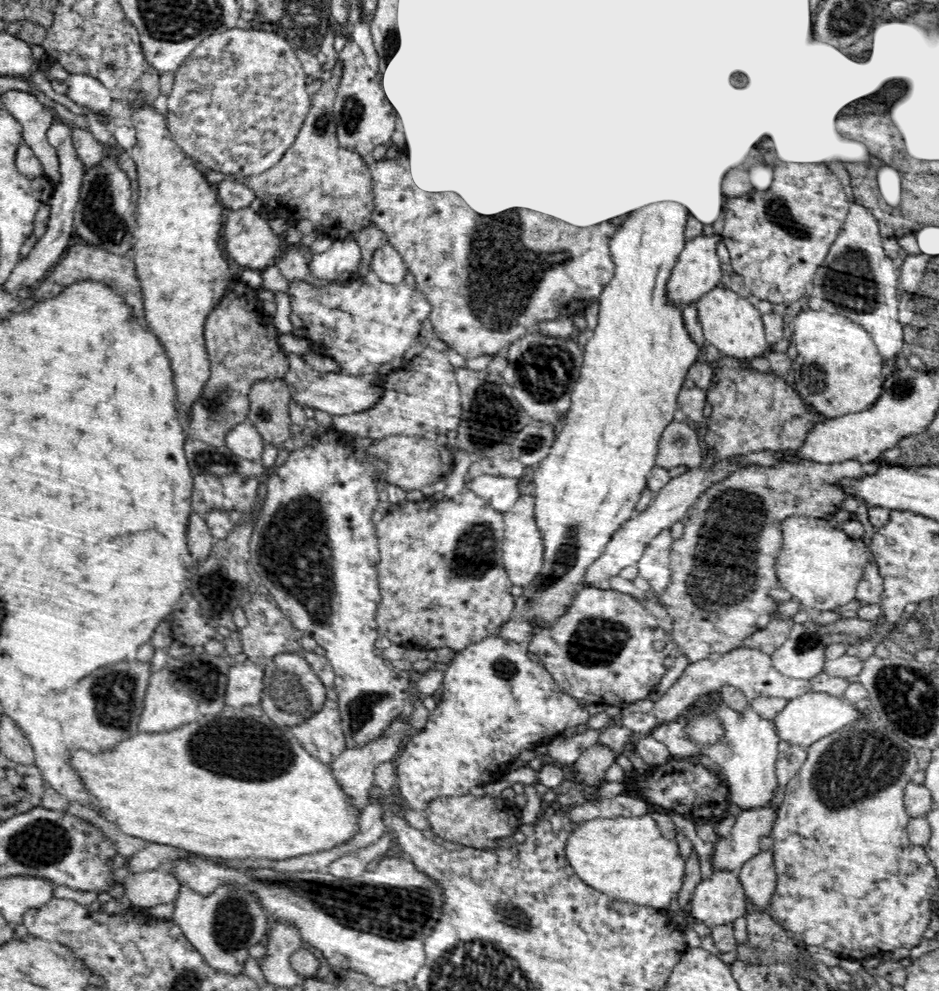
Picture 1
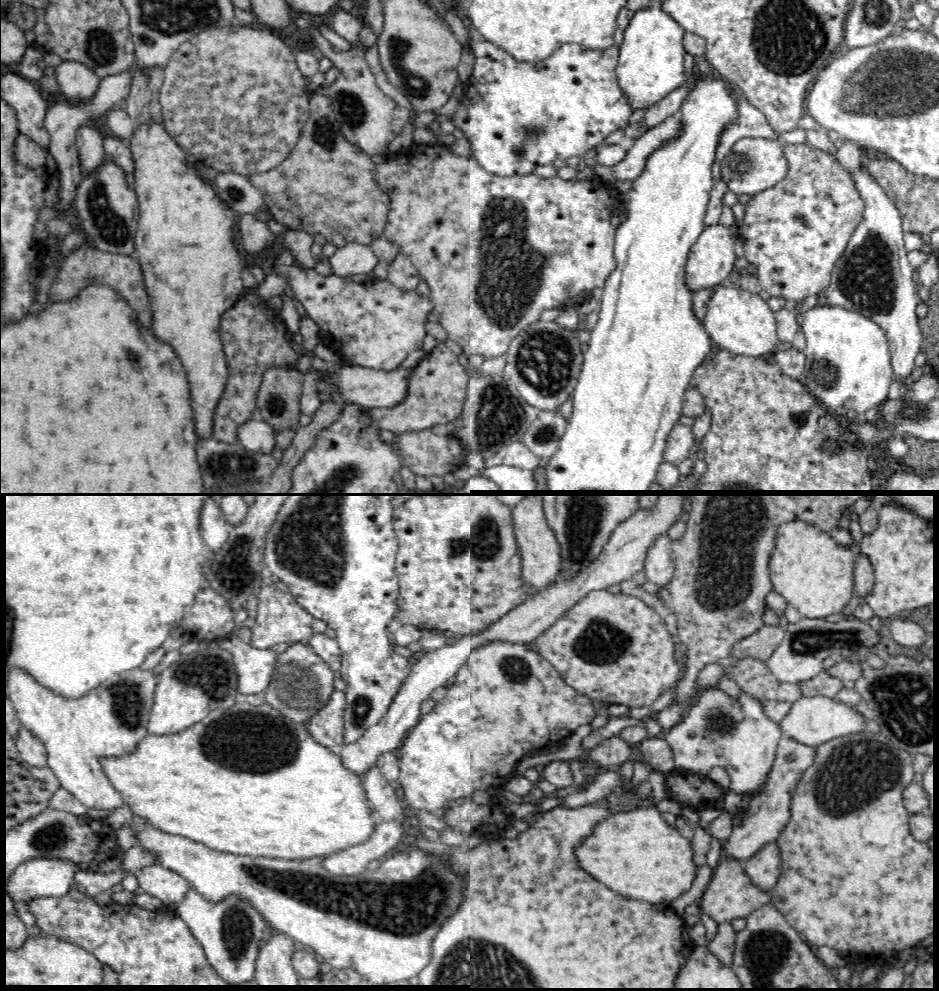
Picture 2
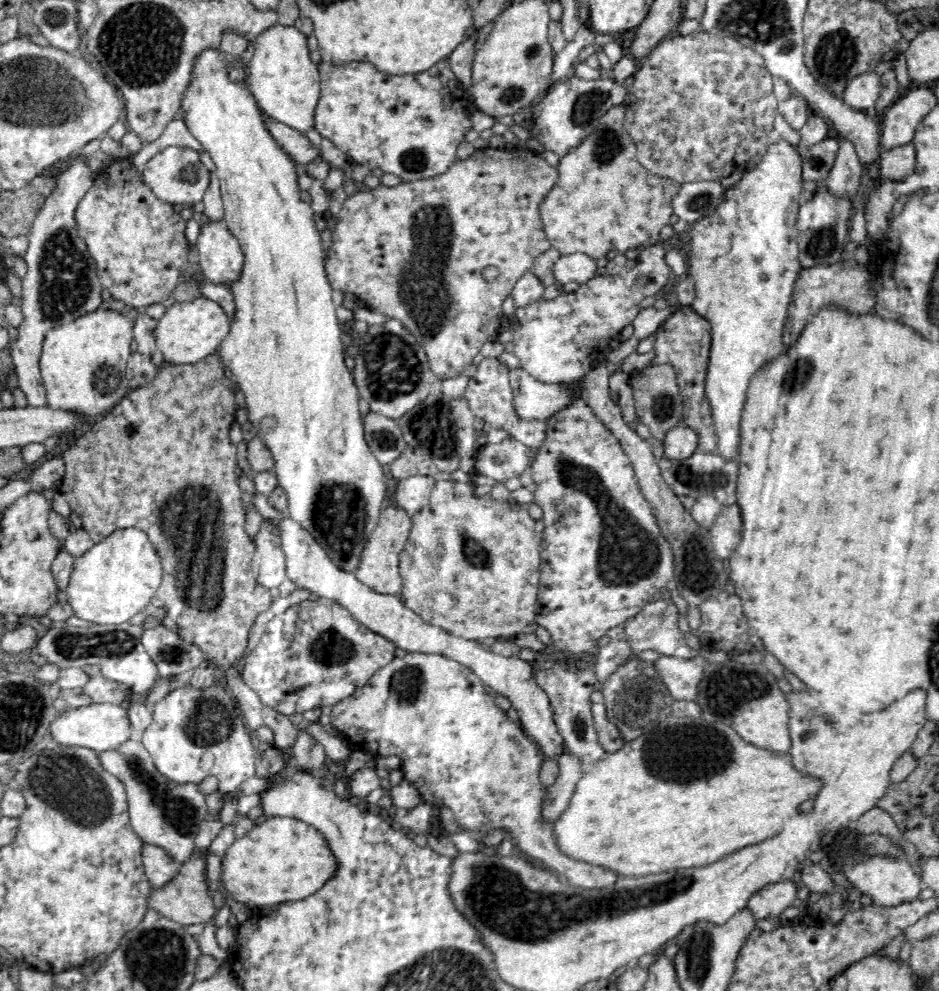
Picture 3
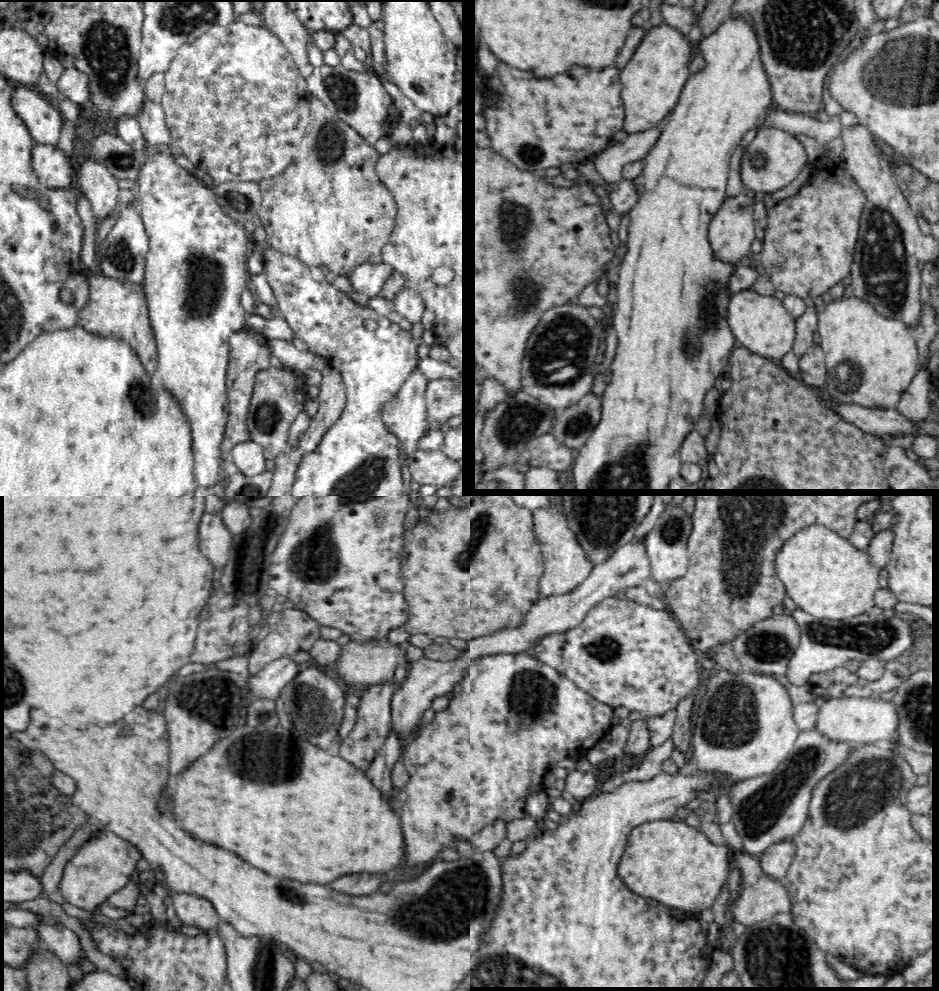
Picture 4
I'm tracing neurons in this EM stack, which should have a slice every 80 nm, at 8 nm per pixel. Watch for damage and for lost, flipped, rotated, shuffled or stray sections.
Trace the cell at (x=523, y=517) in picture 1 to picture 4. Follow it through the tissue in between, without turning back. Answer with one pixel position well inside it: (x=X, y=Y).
(x=566, y=566)

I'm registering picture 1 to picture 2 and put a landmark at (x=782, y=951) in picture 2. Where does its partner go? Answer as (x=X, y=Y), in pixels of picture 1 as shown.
(x=783, y=957)

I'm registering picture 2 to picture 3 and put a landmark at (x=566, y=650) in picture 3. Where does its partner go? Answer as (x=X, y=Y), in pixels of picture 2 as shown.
(x=377, y=643)

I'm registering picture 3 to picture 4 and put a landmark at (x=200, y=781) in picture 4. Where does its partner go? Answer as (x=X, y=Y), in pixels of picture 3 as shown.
(x=750, y=779)

